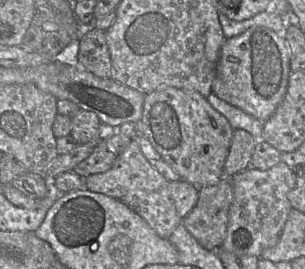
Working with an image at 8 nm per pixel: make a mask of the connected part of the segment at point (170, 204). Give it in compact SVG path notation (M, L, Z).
M127 122L117 128L117 132L130 140L128 146L118 154L113 166L102 173L84 178L84 187L92 192L102 193L115 198L141 216L162 238L169 239L182 223L169 190L169 182L146 159L138 144L139 124Z

